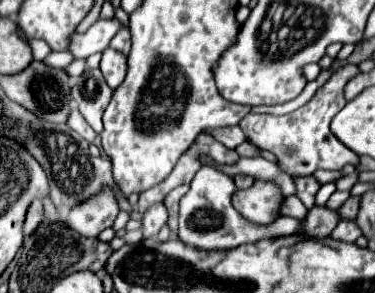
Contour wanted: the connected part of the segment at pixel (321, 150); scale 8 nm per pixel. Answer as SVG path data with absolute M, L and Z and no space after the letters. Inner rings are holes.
M347 63L339 71L335 71L333 77L321 89L317 89L315 97L307 105L303 105L301 109L297 109L293 113L287 113L287 115L281 115L281 117L279 115L255 115L255 113L249 113L239 123L239 127L245 131L245 135L255 145L275 153L277 159L279 159L279 167L289 175L311 175L317 169L335 171L335 169L341 169L347 163L357 167L359 157L349 147L345 147L329 129L331 119L347 103L345 97L343 97L343 87L357 73L359 73L357 65Z

